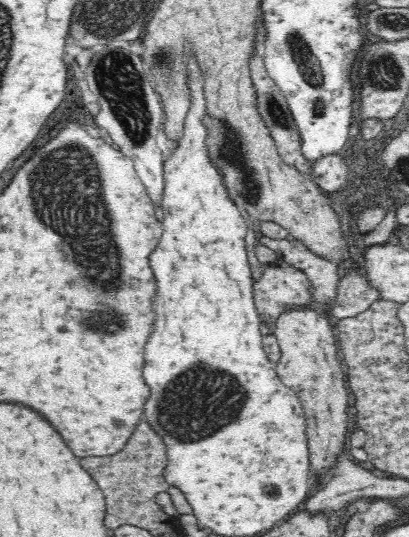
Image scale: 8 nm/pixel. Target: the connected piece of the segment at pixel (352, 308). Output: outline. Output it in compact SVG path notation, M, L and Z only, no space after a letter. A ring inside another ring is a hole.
M355 264L350 271L341 275L334 301L327 308L333 322L354 317L378 300L378 290L374 290L359 272Z

